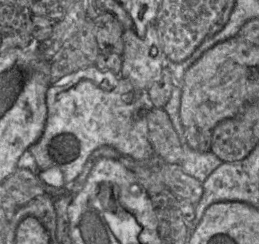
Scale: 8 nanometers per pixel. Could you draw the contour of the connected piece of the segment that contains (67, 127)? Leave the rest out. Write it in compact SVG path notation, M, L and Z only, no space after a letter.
M96 66L80 69L49 87L46 107L43 133L28 149L36 164L36 171L56 168L63 174L64 186L69 185L81 174L95 150L110 146L124 157L161 165L164 182L176 198L193 205L200 201L203 183L184 173L180 165L166 164L156 155L148 135L147 114L153 107L147 93L121 75L101 71Z

